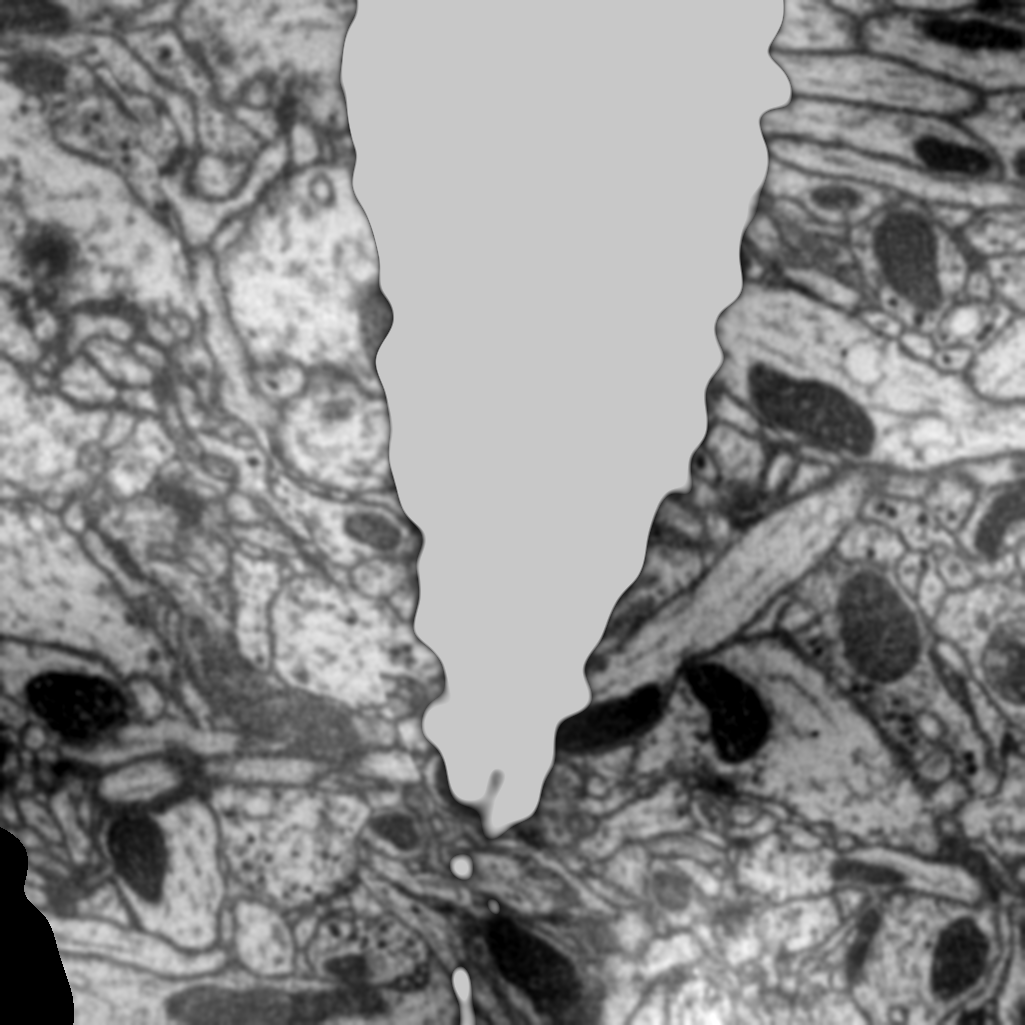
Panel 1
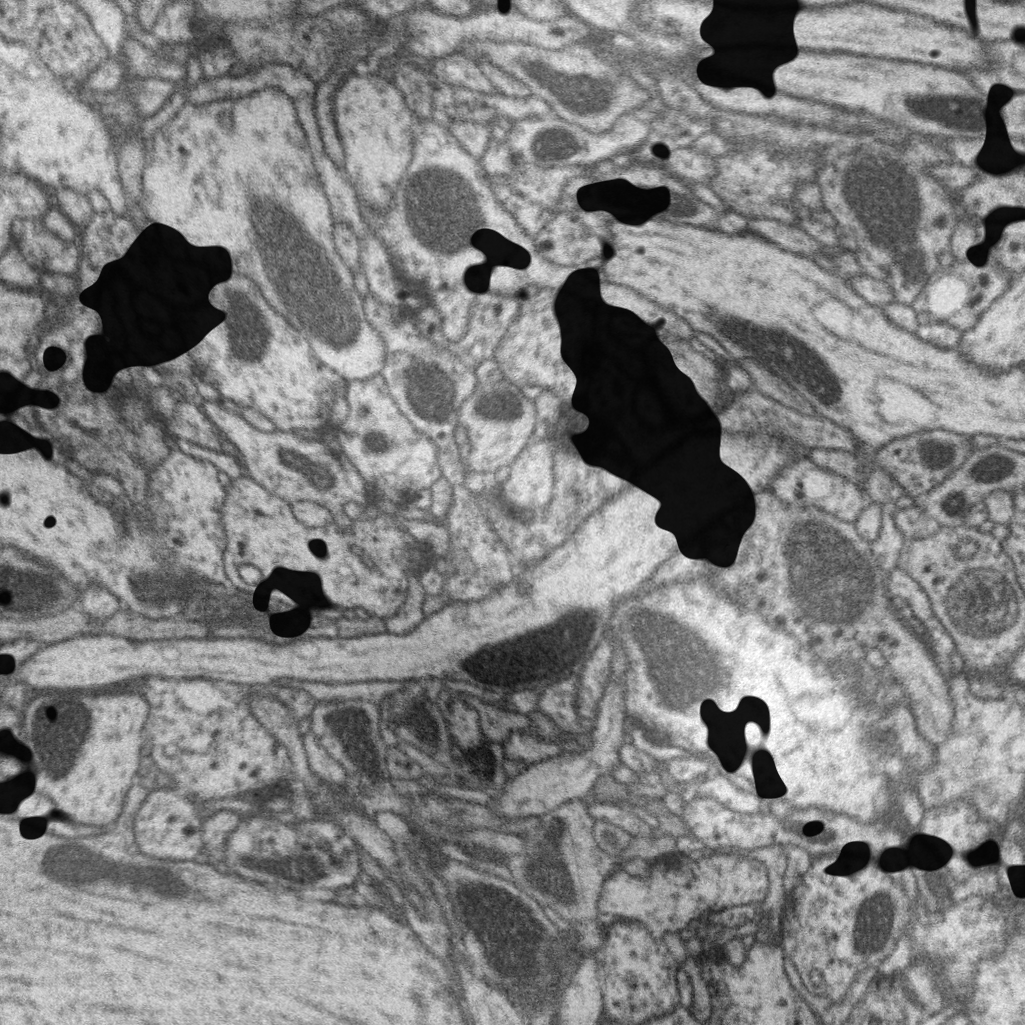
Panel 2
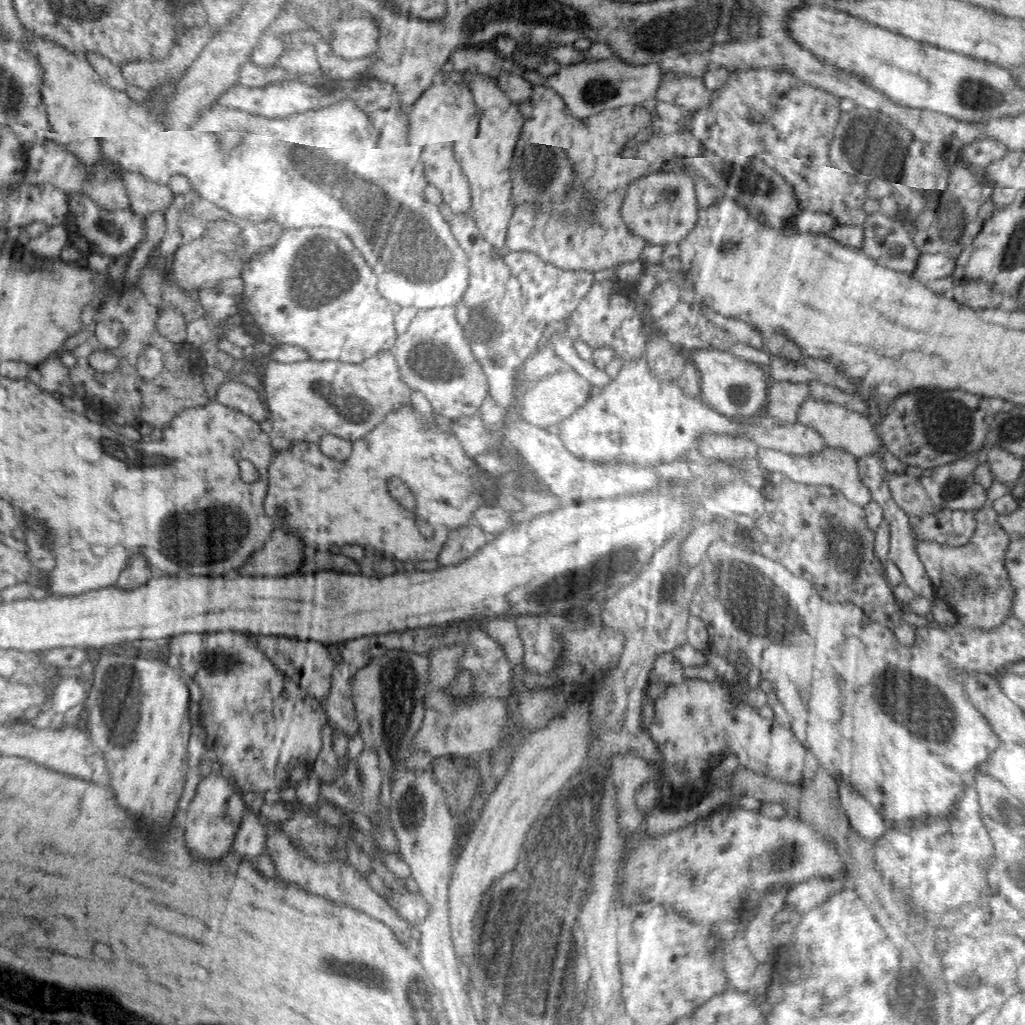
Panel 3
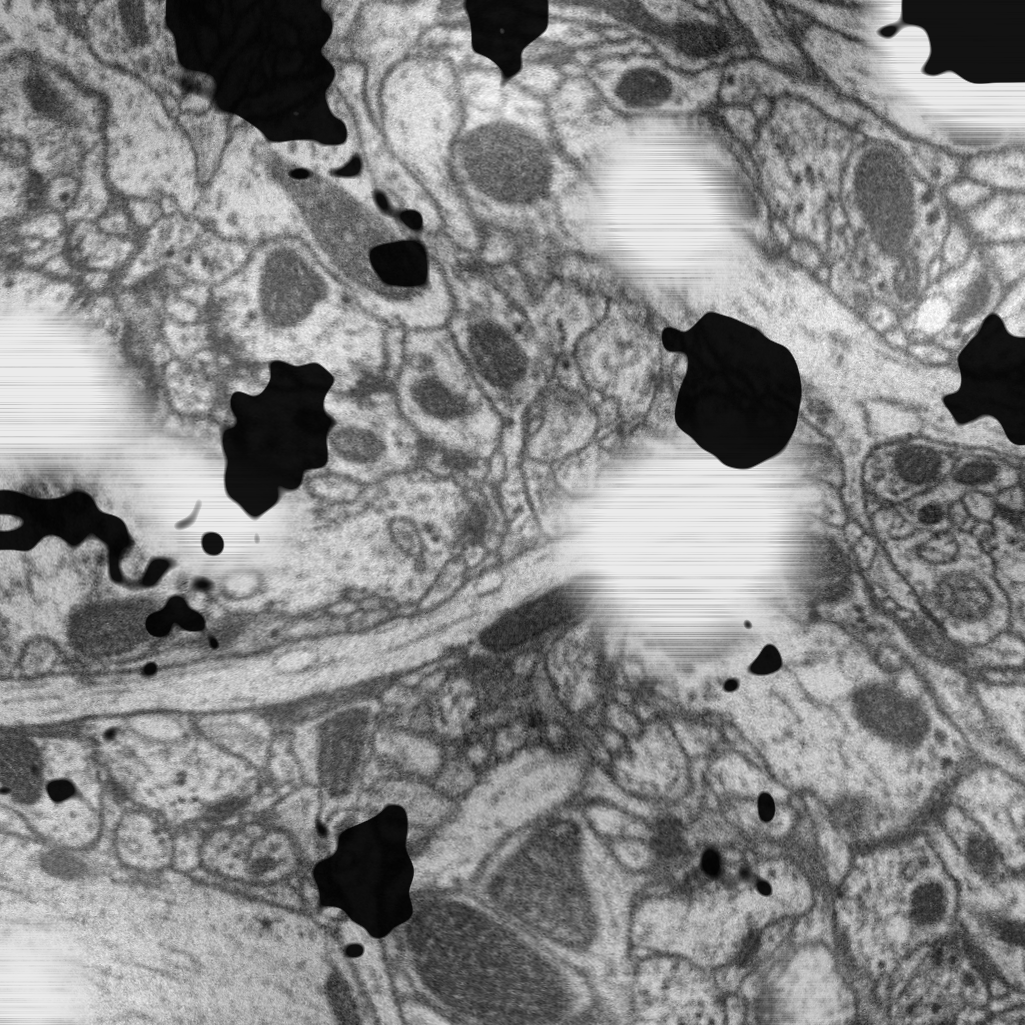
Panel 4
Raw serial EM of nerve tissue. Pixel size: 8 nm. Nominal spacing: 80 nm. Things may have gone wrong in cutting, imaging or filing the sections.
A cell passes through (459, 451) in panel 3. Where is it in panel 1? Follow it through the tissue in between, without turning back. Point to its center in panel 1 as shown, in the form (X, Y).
(328, 647)

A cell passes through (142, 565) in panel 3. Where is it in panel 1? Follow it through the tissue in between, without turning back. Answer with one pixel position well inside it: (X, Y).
(150, 698)

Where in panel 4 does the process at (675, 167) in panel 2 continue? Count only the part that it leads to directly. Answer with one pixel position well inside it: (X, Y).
(743, 123)

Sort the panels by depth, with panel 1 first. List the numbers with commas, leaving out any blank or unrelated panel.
1, 2, 4, 3

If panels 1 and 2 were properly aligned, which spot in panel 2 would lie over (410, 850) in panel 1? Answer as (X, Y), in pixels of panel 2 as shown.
(353, 752)

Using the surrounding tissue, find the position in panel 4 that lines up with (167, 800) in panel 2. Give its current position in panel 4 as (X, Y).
(138, 814)

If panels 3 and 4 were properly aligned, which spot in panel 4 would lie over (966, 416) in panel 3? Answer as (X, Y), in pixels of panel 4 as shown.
(936, 457)

